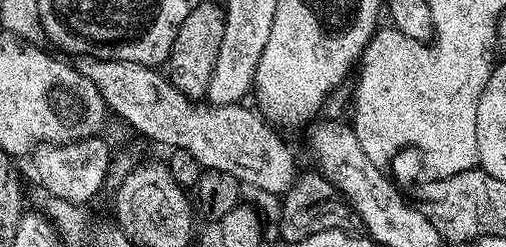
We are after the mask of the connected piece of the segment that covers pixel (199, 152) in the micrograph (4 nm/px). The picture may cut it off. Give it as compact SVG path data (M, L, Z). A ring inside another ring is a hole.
M92 60L87 63L86 73L88 79L94 83L102 92L102 100L106 103L109 111L113 115L117 114L122 121L128 126L133 126L140 134L145 134L148 138L153 138L156 142L161 142L162 145L168 146L167 148L175 148L178 150L185 150L190 152L194 156L194 160L200 162L201 167L204 170L217 170L218 172L230 172L230 176L234 176L245 187L252 186L253 191L261 190L262 192L270 192L271 194L285 195L289 189L291 189L293 182L298 177L298 169L296 170L296 162L292 159L292 150L286 143L280 139L281 131L277 127L273 126L271 122L267 121L259 109L253 108L248 104L237 104L235 106L214 106L207 101L196 101L188 98L182 92L178 92L178 88L174 88L171 82L159 69L143 66L142 64L134 64L133 62L123 62L122 60Z

